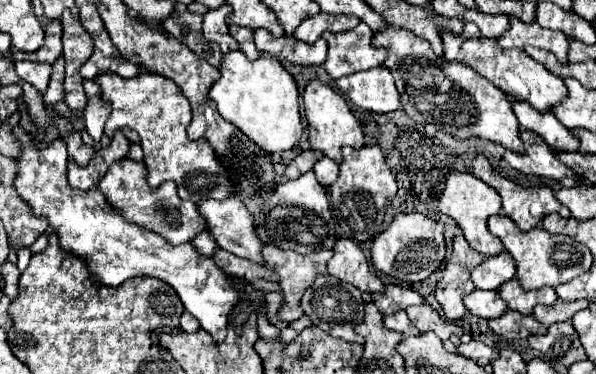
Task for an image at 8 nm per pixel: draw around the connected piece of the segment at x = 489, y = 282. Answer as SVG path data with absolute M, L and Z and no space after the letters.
M501 252L497 256L487 258L471 272L471 280L479 290L497 290L503 282L511 278L515 278L515 264L509 252Z

